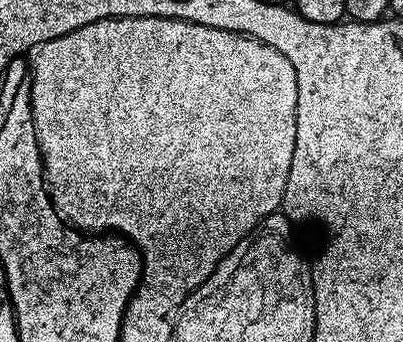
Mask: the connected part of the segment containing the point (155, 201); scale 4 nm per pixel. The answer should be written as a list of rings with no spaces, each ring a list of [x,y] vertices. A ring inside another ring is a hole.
[[[108,18],[107,20],[95,20],[95,24],[83,24],[83,28],[75,28],[75,32],[67,32],[67,36],[61,36],[58,42],[49,41],[48,44],[43,43],[31,48],[28,62],[33,131],[37,137],[37,146],[41,150],[41,168],[45,176],[45,191],[49,198],[55,200],[59,220],[63,220],[65,225],[71,225],[83,232],[104,233],[111,240],[131,244],[138,253],[138,271],[141,274],[141,283],[137,285],[137,291],[127,304],[125,311],[128,314],[141,314],[141,318],[149,318],[149,314],[153,314],[153,306],[174,306],[177,311],[180,310],[181,305],[185,302],[185,297],[193,290],[199,289],[208,280],[211,272],[215,272],[215,268],[233,251],[239,244],[239,240],[243,240],[253,233],[269,214],[278,213],[281,198],[285,194],[287,172],[291,172],[291,156],[295,156],[295,128],[297,127],[295,68],[291,68],[291,60],[287,60],[287,56],[283,56],[283,52],[275,52],[275,48],[254,38],[248,38],[246,34],[223,32],[223,28],[207,28],[203,24],[191,24],[187,20],[179,20],[178,18]]]

